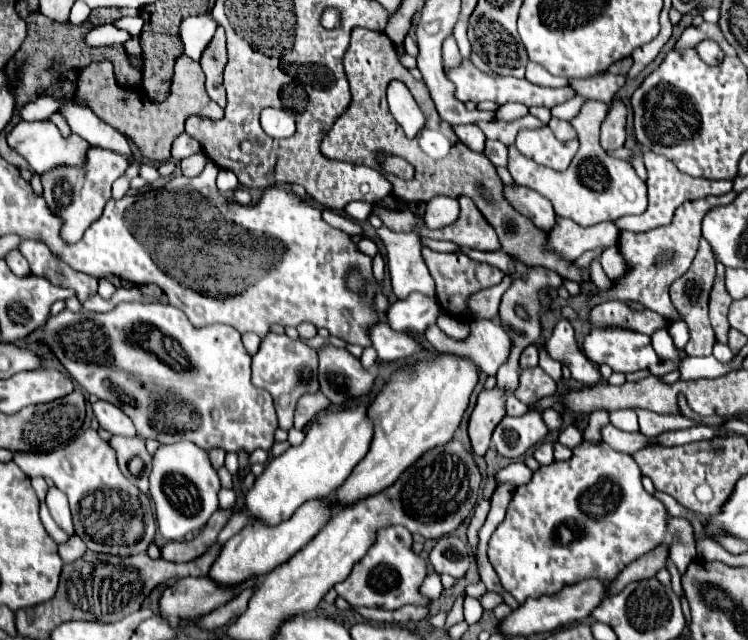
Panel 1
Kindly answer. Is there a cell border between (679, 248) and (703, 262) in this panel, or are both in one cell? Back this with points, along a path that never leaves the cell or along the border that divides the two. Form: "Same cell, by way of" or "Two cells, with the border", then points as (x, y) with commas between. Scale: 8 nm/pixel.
Two cells, with the border (681, 315), (670, 298), (669, 287), (674, 280), (683, 276), (690, 269), (699, 248), (701, 236)

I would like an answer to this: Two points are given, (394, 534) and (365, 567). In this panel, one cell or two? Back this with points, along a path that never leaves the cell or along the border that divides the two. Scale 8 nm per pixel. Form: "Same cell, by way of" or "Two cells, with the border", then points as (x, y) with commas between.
Same cell, by way of (381, 548)

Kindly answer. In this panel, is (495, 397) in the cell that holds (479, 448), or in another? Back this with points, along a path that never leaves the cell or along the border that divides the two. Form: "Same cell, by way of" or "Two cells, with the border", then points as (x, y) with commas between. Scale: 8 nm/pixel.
Same cell, by way of (483, 435)

